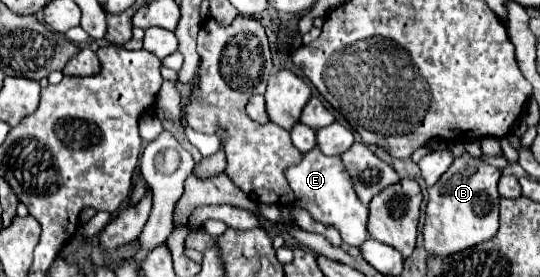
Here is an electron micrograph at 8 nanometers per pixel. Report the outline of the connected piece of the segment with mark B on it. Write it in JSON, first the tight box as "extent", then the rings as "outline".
{"extent":[423,153,499,257],"outline":[[[463,153],[453,161],[451,169],[439,179],[439,183],[429,187],[423,225],[423,247],[429,257],[455,255],[491,239],[499,231],[499,177],[499,169]]]}

